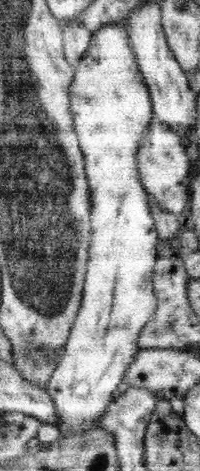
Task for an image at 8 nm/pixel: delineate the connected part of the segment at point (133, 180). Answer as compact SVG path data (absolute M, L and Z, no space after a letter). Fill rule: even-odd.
M128 18L107 25L90 36L84 58L78 60L76 74L70 84L70 112L84 155L84 168L90 184L91 240L87 273L83 285L80 310L72 325L63 355L51 374L46 392L52 397L58 424L63 436L85 433L93 429L97 420L113 401L112 392L123 381L126 370L136 360L140 331L154 314L158 304L152 275L158 260L159 235L149 205L150 196L141 183L137 171L137 152L141 138L153 120L153 106L148 87L139 71L126 31Z

